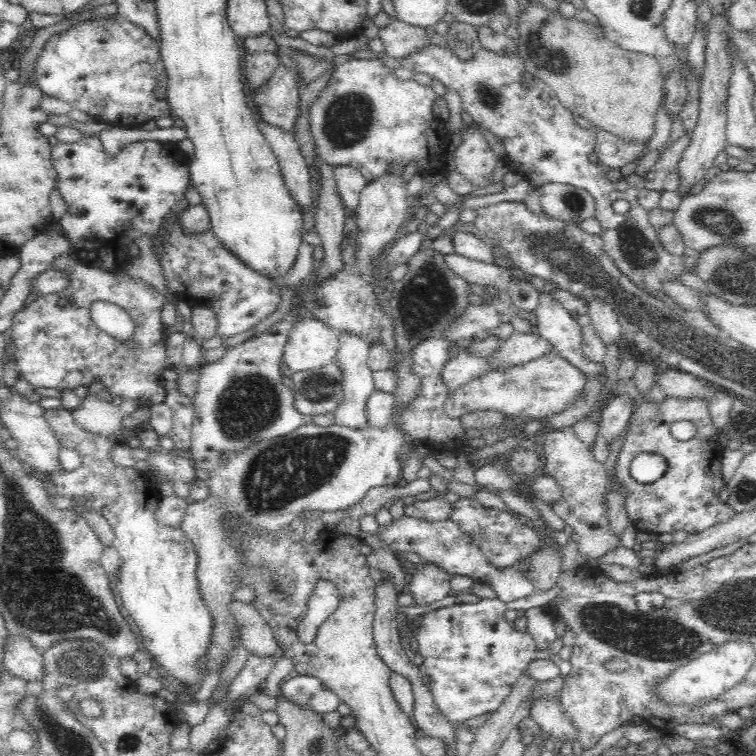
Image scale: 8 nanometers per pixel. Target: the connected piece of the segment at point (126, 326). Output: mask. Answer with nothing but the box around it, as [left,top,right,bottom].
[90,302,134,340]

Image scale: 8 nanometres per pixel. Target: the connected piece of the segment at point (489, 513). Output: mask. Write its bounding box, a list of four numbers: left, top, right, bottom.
[451,497,542,572]

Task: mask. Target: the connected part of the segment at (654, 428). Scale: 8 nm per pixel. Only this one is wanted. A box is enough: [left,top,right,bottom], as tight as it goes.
[615,379,734,536]

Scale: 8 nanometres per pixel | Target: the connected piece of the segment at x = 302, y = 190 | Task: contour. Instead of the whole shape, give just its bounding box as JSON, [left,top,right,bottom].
[254,118,311,211]

